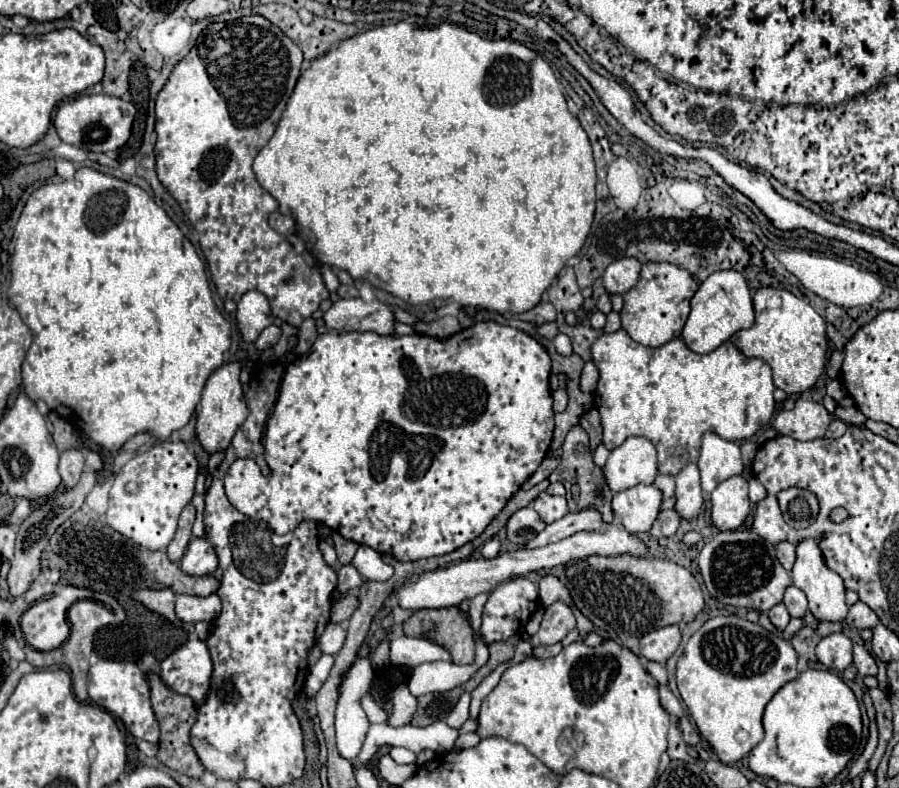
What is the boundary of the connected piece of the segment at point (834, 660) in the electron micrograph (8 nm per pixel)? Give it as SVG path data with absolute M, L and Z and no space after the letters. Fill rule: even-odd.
M842 632L828 634L818 642L816 656L826 668L842 672L852 664L852 640Z

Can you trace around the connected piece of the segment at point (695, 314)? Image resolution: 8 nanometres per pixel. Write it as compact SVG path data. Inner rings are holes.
M720 270L720 272L710 274L700 284L690 306L692 306L692 312L682 330L682 340L688 344L688 348L692 348L694 352L700 352L700 354L708 354L708 352L716 350L732 334L736 334L738 330L750 328L754 324L752 294L750 294L750 288L748 288L744 276L736 270Z

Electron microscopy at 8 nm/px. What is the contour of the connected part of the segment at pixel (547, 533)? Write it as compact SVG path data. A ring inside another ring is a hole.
M588 506L580 512L568 512L564 518L548 524L534 540L530 540L526 544L526 548L538 548L538 546L546 546L552 542L558 542L562 538L568 538L576 532L596 532L604 526L602 514L594 508Z

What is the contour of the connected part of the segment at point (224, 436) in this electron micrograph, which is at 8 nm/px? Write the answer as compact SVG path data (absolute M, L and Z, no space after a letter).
M228 362L224 366L220 366L218 370L212 372L212 376L208 378L208 382L204 386L198 422L196 422L196 436L206 452L226 450L234 432L238 430L238 426L244 422L244 418L248 414L244 394L242 394L242 384L240 384L240 368L242 368L240 362Z

